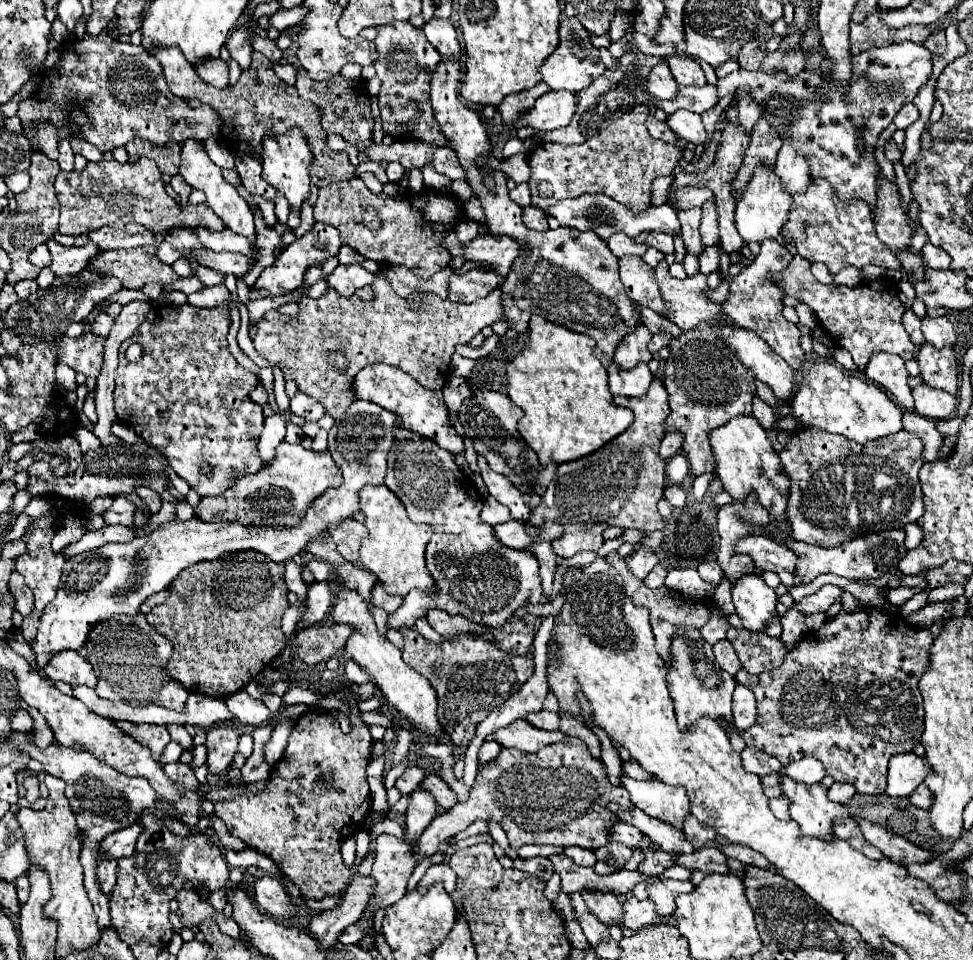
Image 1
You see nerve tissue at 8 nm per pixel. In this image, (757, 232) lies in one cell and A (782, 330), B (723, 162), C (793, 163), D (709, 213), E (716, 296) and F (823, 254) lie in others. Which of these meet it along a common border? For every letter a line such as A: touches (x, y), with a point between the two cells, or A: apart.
A: touches (768, 238)
B: touches (735, 224)
C: touches (781, 181)
D: apart
E: apart
F: touches (789, 214)

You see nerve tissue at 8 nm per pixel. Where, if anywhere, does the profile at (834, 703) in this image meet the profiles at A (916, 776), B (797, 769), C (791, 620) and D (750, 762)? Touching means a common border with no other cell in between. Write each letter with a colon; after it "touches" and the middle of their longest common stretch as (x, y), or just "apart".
A: touches (887, 766)
B: touches (811, 757)
C: touches (799, 642)
D: touches (767, 753)

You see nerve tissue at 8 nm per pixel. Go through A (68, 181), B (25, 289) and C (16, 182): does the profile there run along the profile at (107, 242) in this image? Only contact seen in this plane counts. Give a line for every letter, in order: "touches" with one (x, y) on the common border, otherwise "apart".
A: touches (141, 225)
B: apart
C: apart

